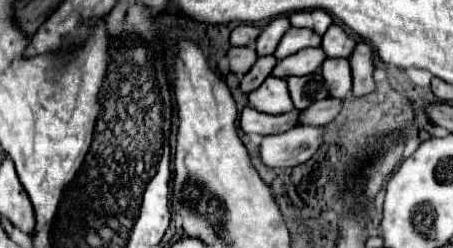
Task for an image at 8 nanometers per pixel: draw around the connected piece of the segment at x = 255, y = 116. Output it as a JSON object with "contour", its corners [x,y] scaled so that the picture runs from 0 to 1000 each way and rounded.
{"contour":[[[539,431],[534,464],[530,464],[530,512],[547,544],[552,536],[609,544],[609,536],[627,536],[627,528],[653,512],[658,472],[662,472],[658,440],[645,440],[636,456],[618,456],[618,464],[592,464],[592,456],[565,448],[556,431]]]}

